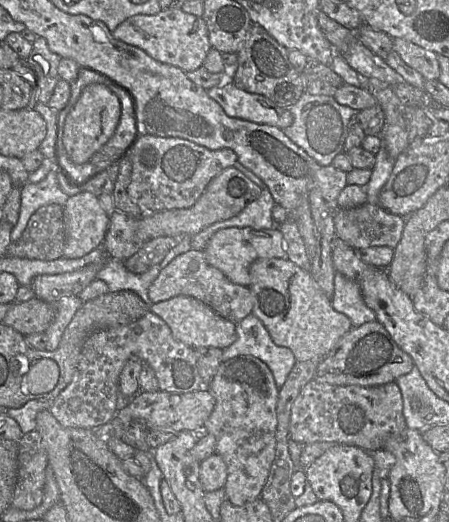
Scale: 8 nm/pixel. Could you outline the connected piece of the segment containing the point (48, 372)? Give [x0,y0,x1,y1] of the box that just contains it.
[21,360,59,395]

